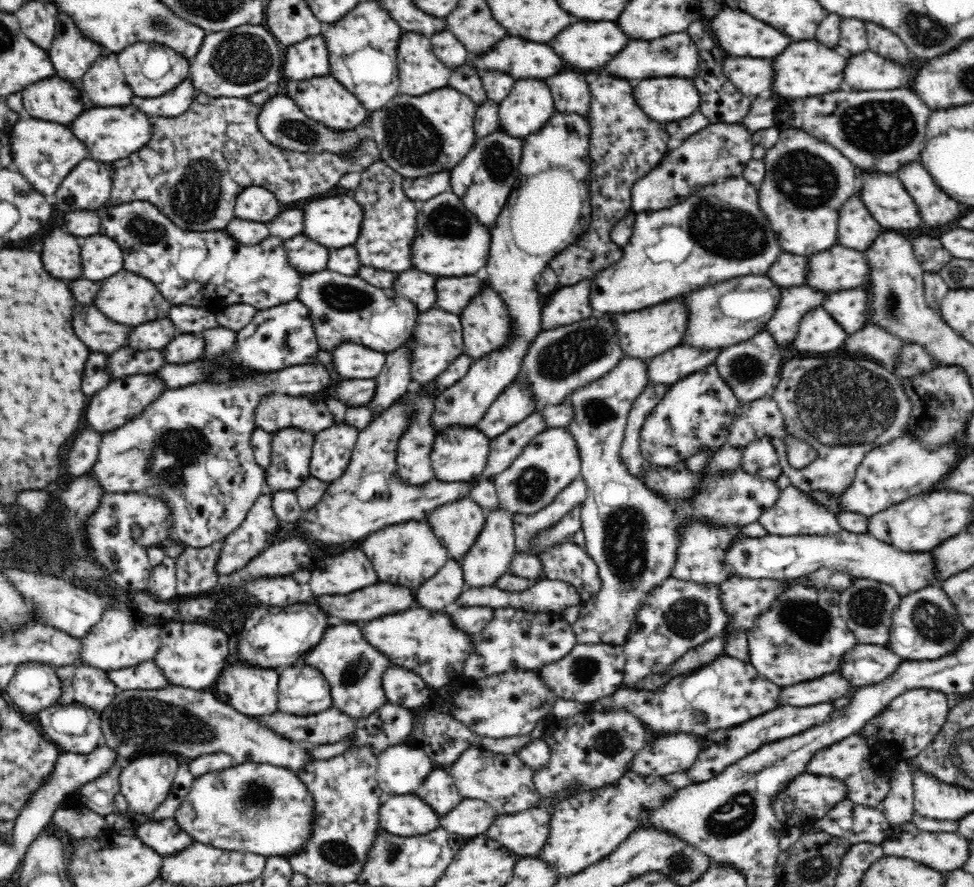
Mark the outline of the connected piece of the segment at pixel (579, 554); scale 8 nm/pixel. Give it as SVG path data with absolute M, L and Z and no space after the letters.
M566 541L548 549L539 556L542 561L540 576L531 582L541 580L562 580L576 588L583 601L600 592L600 577L594 560L572 541Z

